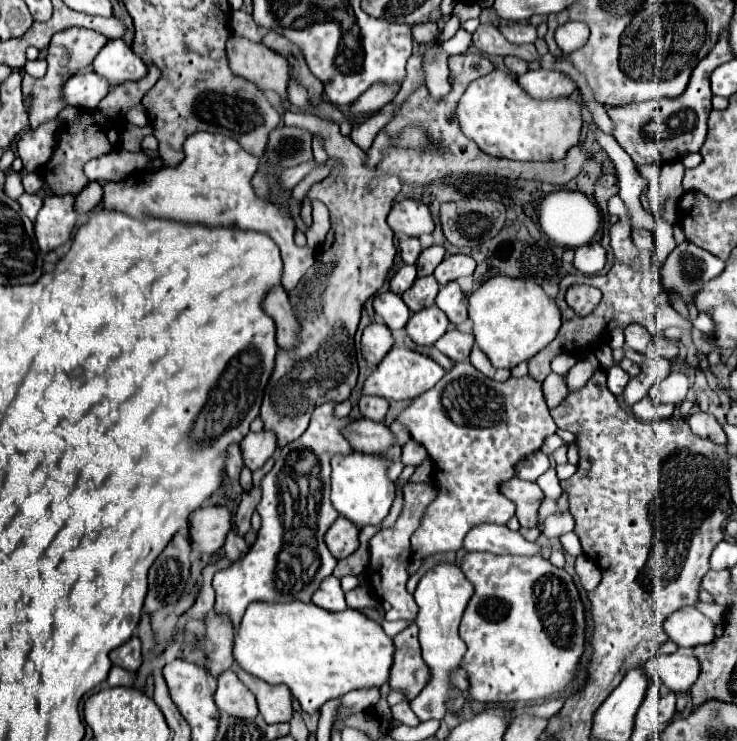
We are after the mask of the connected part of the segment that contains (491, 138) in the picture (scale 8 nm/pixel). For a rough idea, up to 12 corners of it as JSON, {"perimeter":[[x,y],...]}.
{"perimeter":[[494,69],[456,107],[486,155],[558,161],[580,139],[582,105],[536,101]]}

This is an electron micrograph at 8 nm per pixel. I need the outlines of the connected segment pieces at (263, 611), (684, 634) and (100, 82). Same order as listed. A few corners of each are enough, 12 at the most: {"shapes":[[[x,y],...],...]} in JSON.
{"shapes":[[[252,601],[240,669],[306,713],[382,687],[394,643],[354,609]],[[696,607],[668,615],[664,629],[678,647],[714,641],[714,623]],[[92,71],[72,75],[62,99],[96,109],[108,81]]]}

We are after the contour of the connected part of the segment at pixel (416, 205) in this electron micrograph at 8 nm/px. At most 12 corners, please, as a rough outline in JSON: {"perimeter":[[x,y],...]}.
{"perimeter":[[414,199],[394,203],[386,221],[396,235],[434,229],[430,209]]}

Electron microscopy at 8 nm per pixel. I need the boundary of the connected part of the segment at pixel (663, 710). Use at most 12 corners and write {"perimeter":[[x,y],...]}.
{"perimeter":[[666,693],[660,699],[662,723],[670,723],[676,713],[676,695]]}

